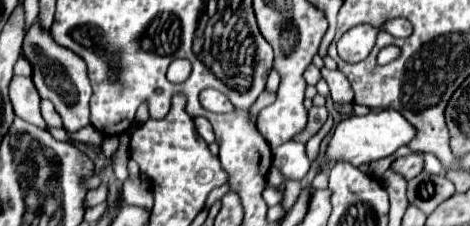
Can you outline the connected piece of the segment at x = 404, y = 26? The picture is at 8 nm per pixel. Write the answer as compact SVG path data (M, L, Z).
M396 18L396 22L389 20L380 28L380 30L389 32L395 38L406 38L412 34L413 28L408 20Z

